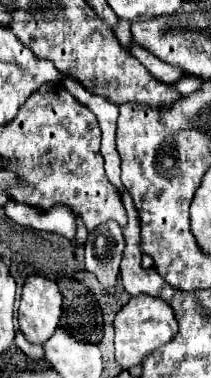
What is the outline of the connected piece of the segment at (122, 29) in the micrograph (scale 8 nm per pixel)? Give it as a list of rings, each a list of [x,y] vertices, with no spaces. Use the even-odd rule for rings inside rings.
[[[121,20],[115,28],[115,36],[119,40],[119,44],[123,44],[123,48],[127,48],[127,52],[131,52],[131,46],[133,46],[133,36],[131,36],[131,30],[129,30],[129,22]]]

